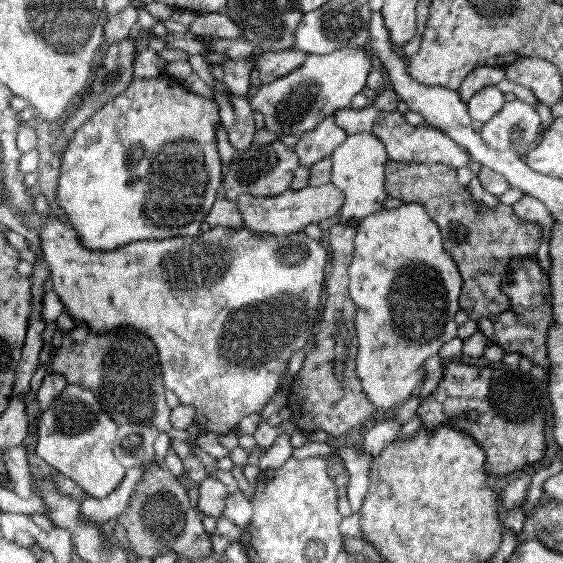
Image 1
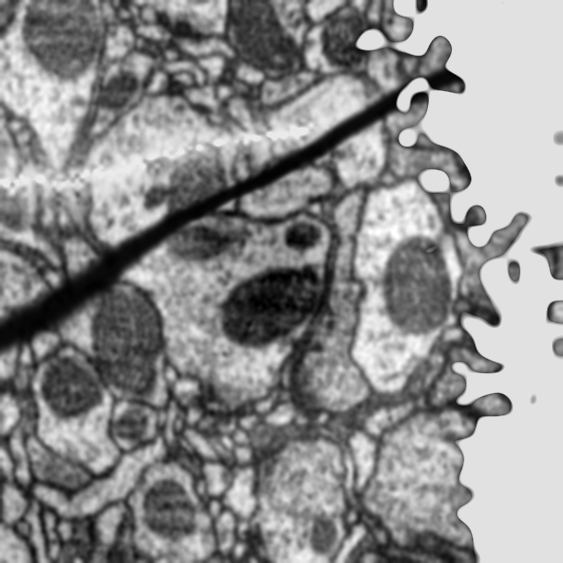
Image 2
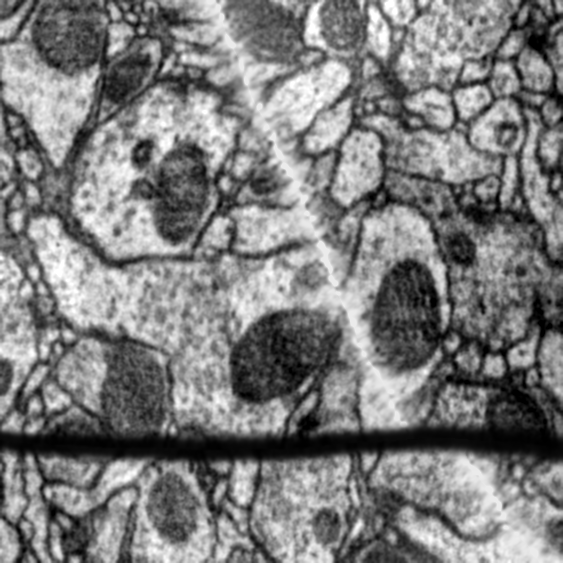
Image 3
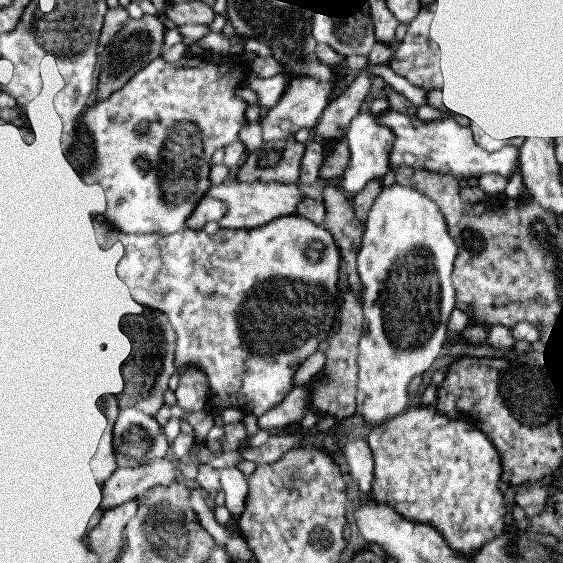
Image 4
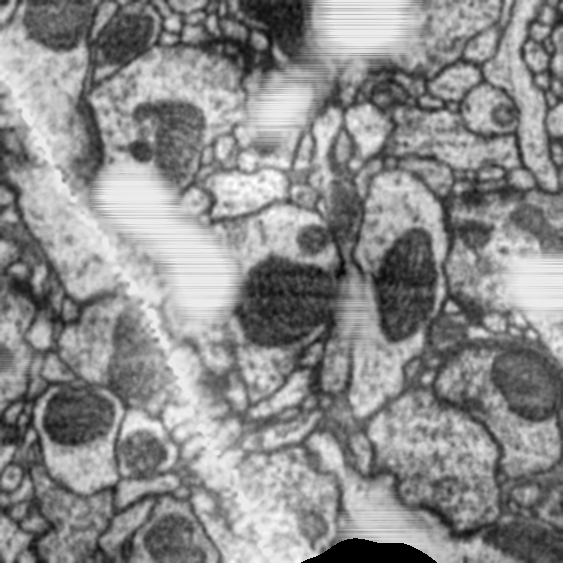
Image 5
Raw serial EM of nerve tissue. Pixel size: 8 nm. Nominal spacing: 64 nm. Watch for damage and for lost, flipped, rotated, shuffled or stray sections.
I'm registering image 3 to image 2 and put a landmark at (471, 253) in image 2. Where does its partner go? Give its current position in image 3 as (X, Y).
(463, 283)

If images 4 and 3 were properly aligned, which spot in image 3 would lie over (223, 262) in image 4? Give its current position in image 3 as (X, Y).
(225, 293)

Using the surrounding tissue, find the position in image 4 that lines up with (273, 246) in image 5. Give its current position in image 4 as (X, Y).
(278, 256)

